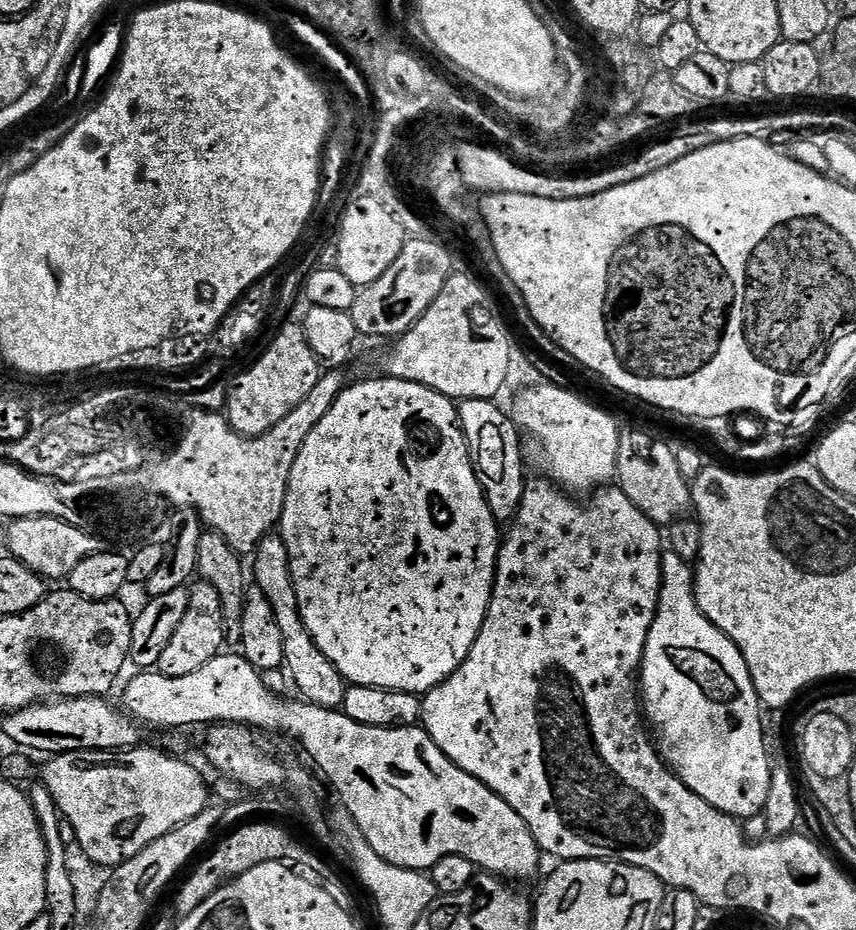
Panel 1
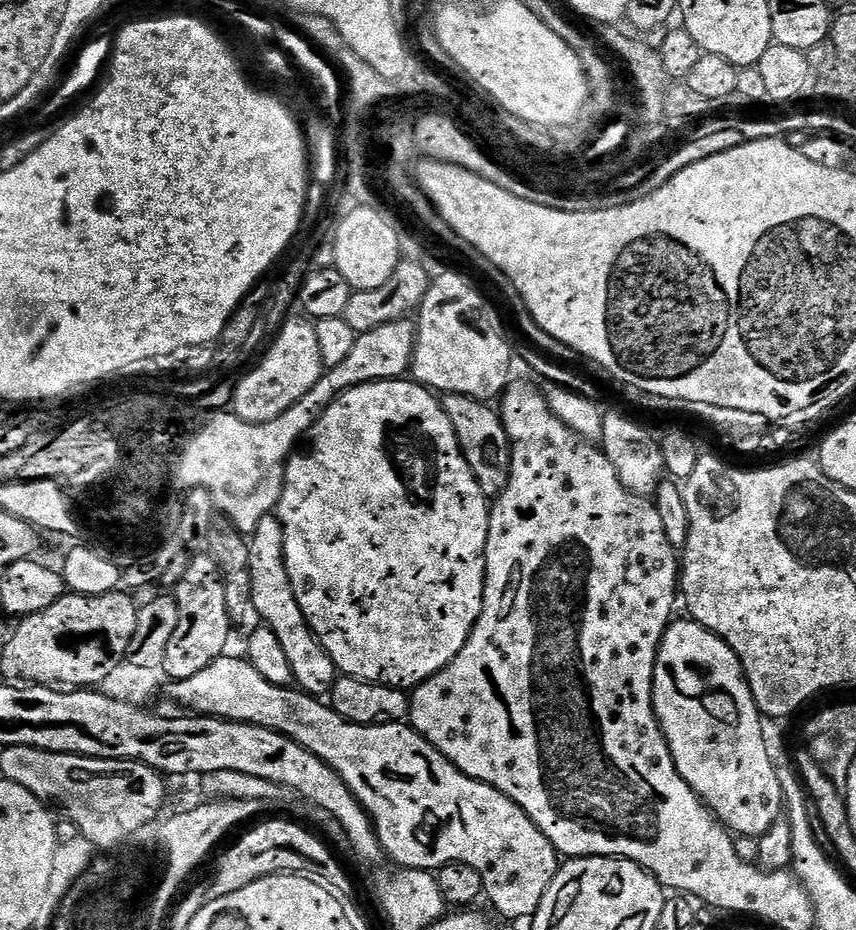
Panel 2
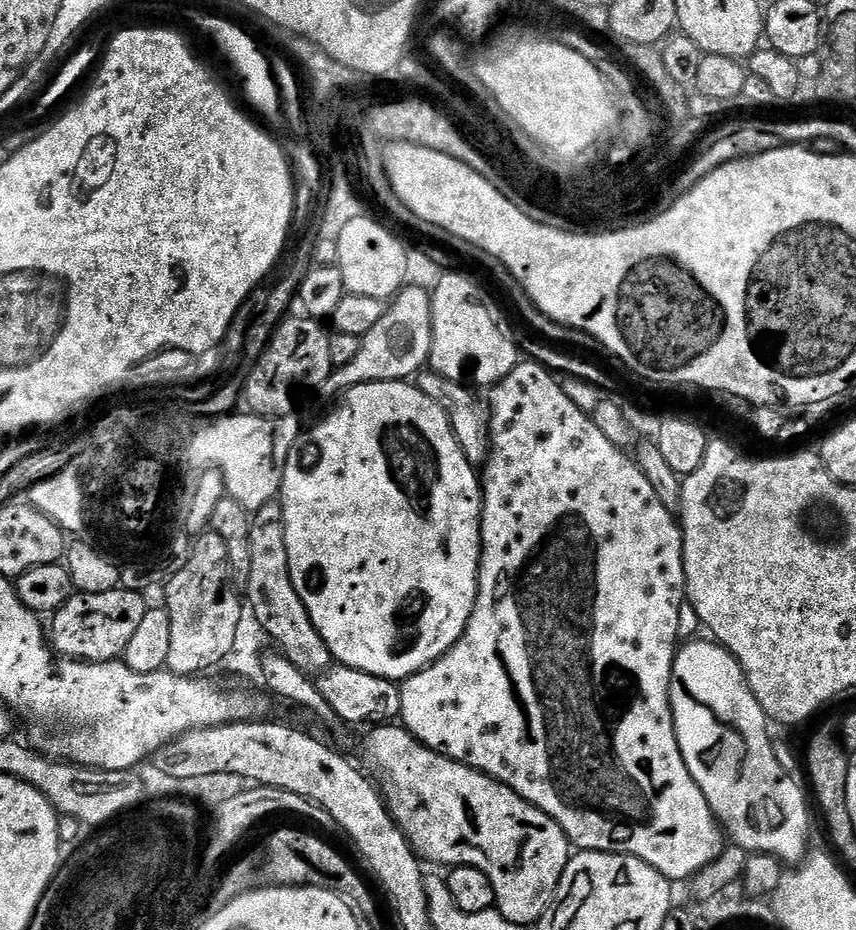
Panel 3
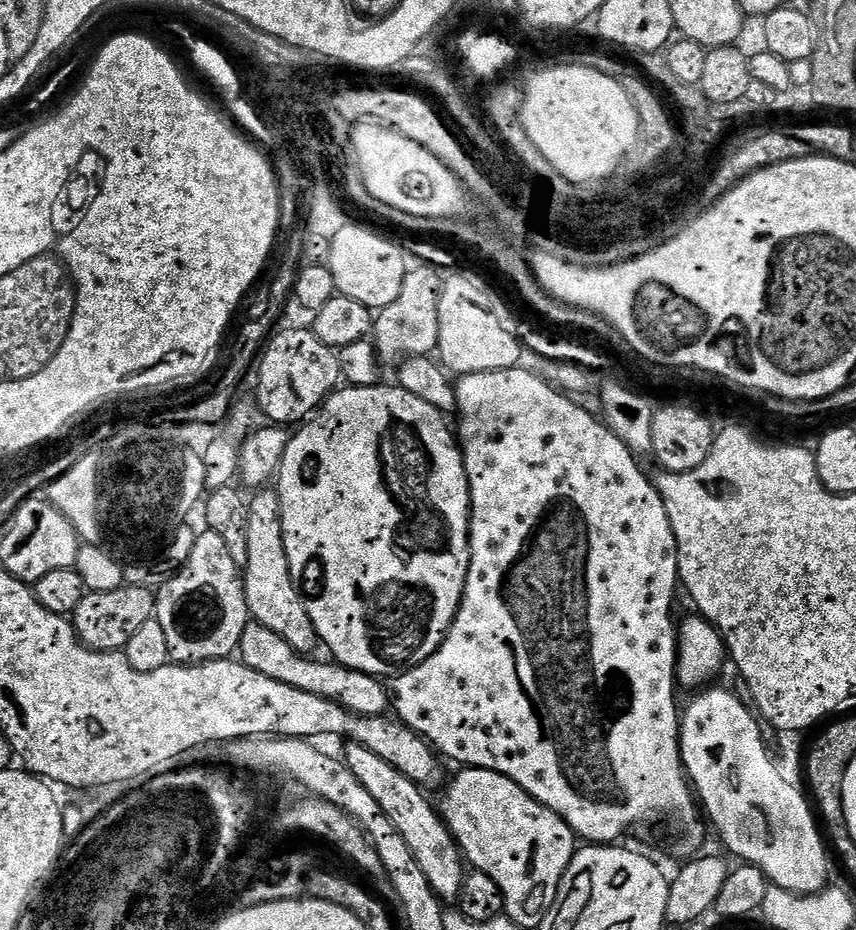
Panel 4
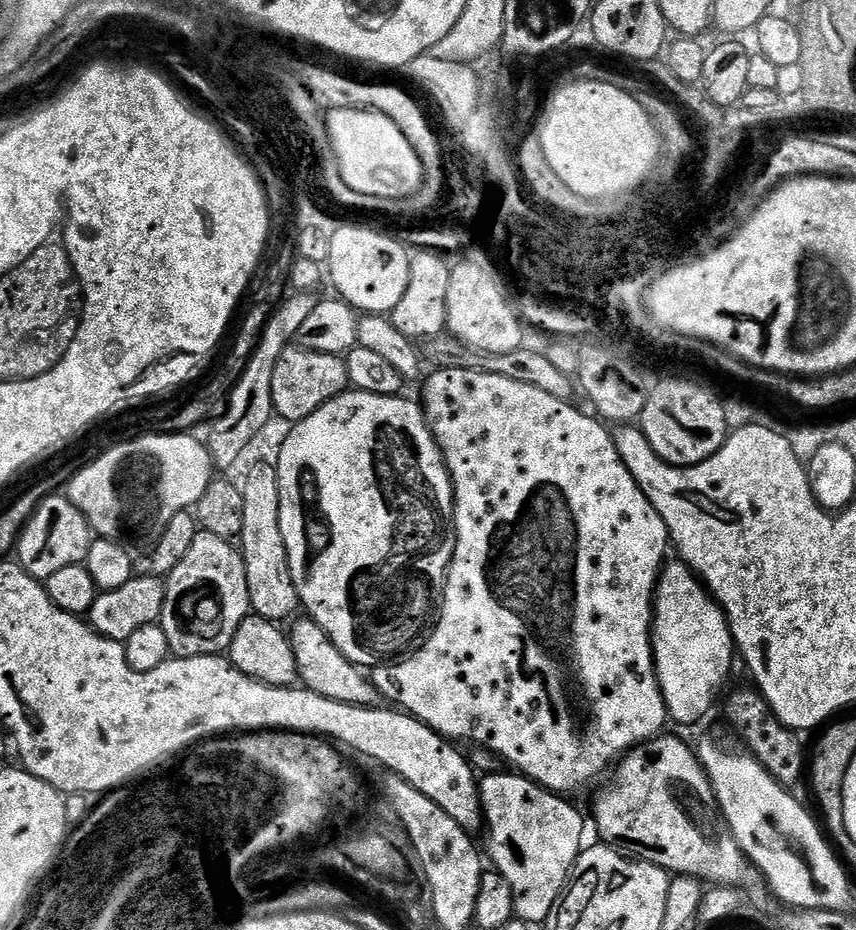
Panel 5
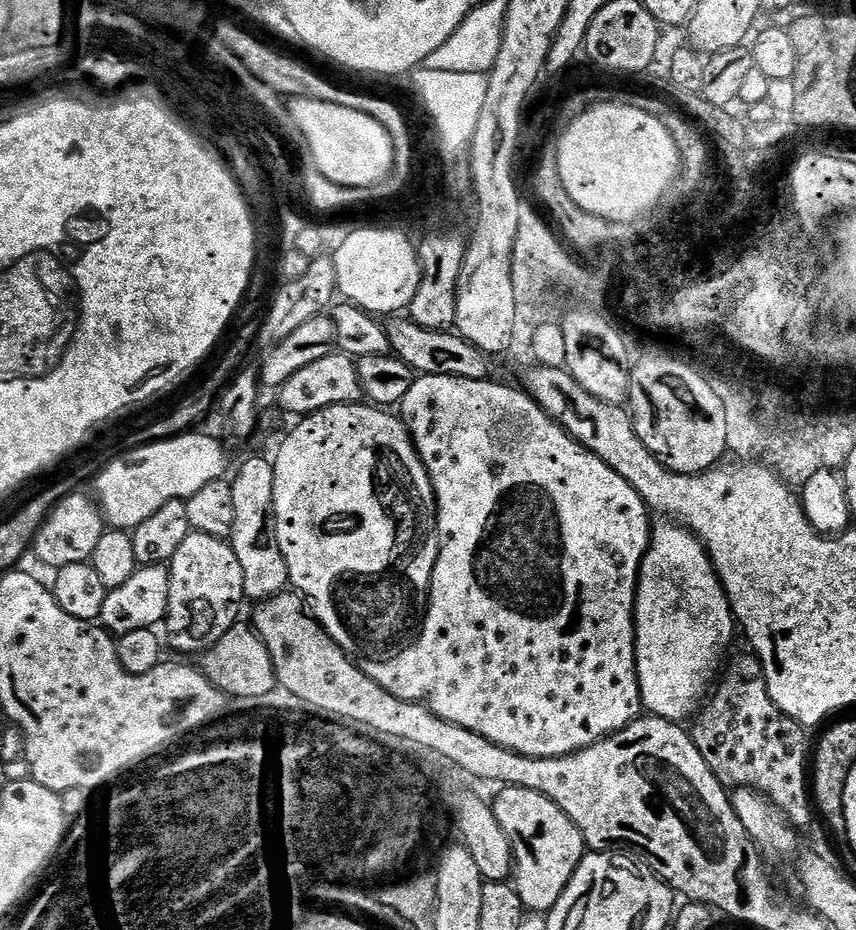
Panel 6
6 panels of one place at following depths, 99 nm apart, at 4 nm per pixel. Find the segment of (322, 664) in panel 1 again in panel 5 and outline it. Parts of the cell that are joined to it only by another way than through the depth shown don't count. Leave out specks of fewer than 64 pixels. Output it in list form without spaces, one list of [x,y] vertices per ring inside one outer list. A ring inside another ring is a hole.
[[[275,463],[256,464],[242,479],[242,534],[238,541],[240,557],[246,566],[246,586],[250,590],[251,611],[263,620],[291,621],[301,611],[302,605],[294,578],[290,574],[290,562],[286,554],[286,542],[282,542],[280,521],[280,491]]]

